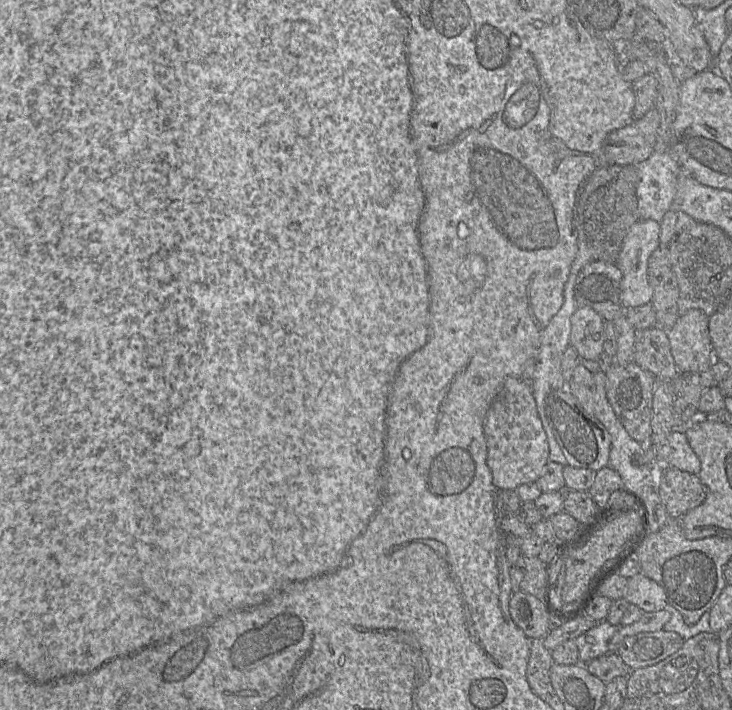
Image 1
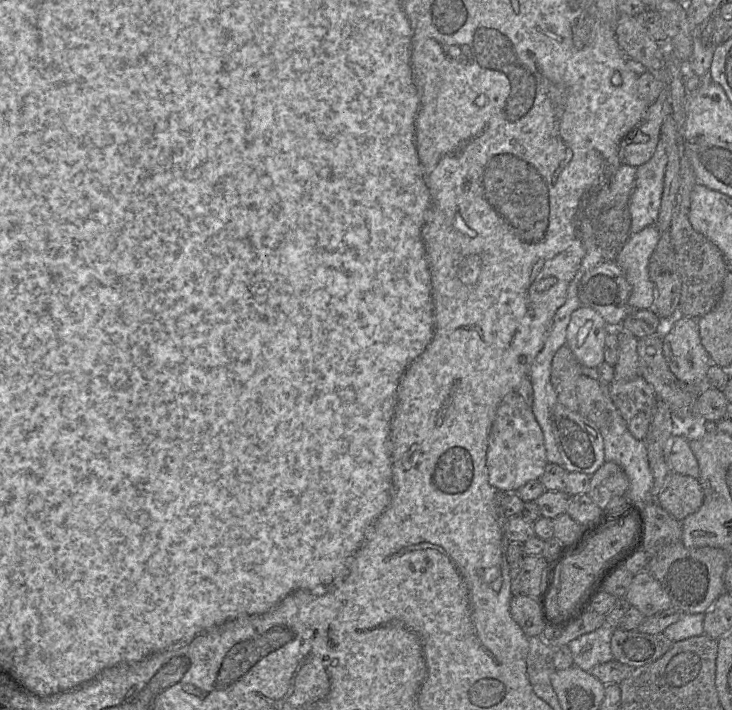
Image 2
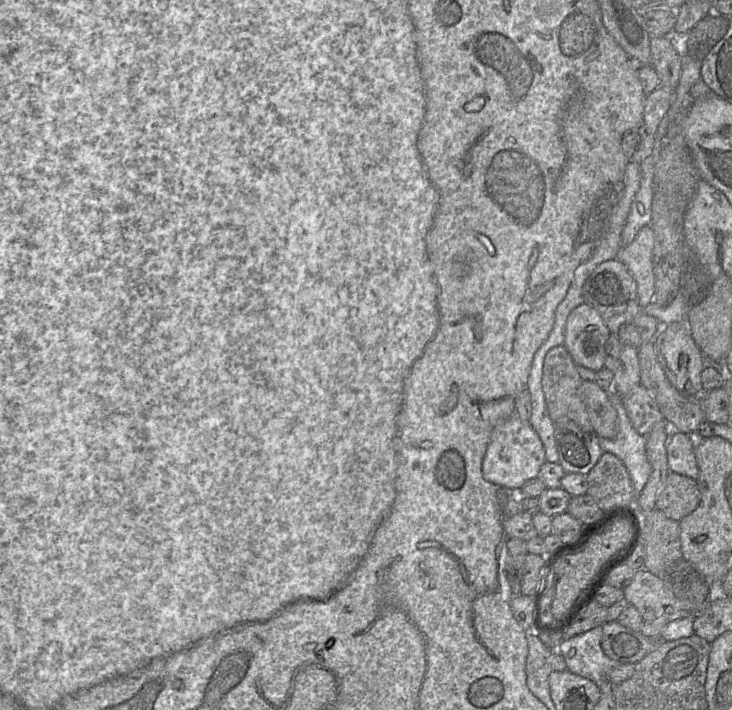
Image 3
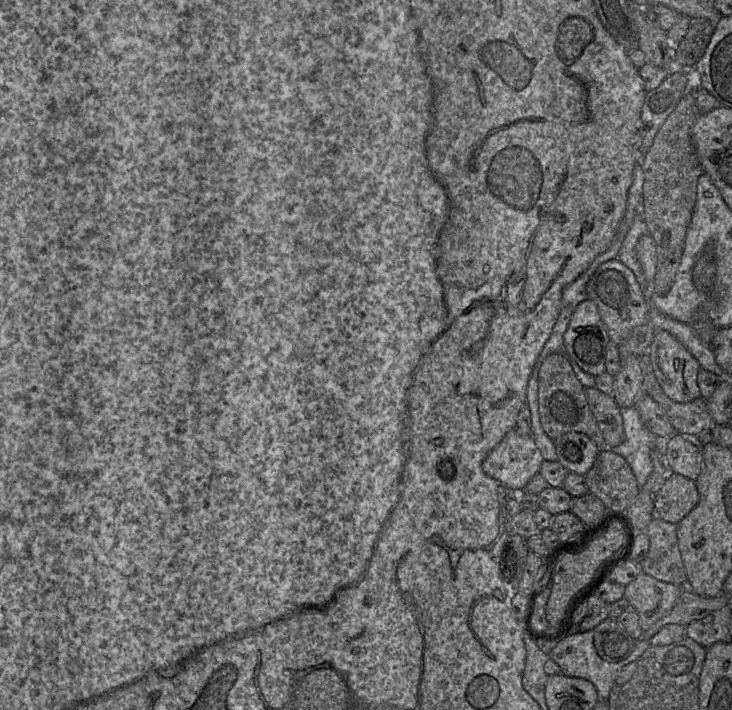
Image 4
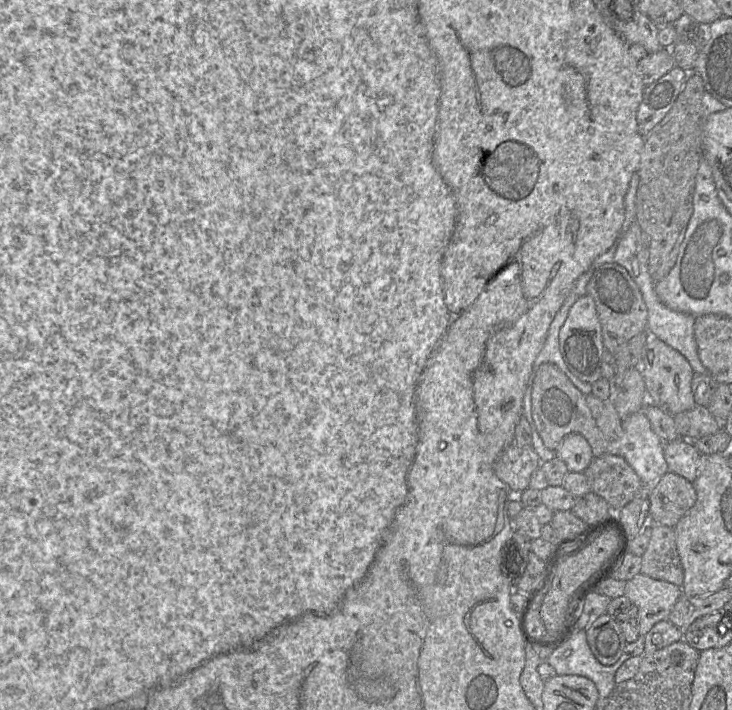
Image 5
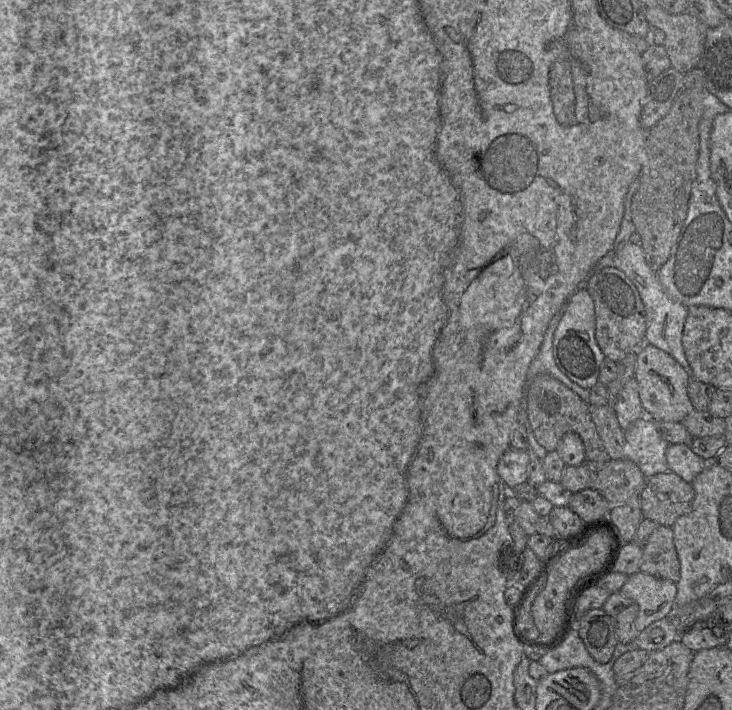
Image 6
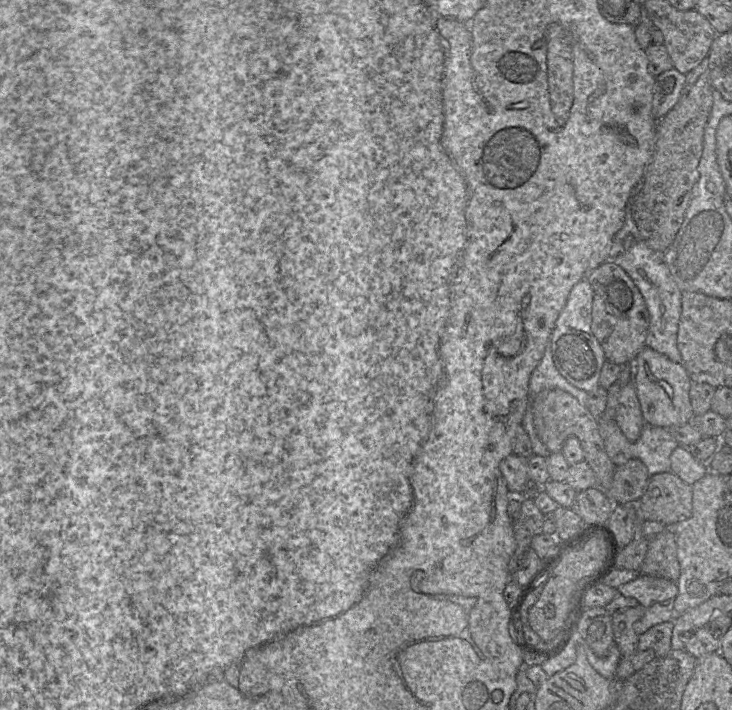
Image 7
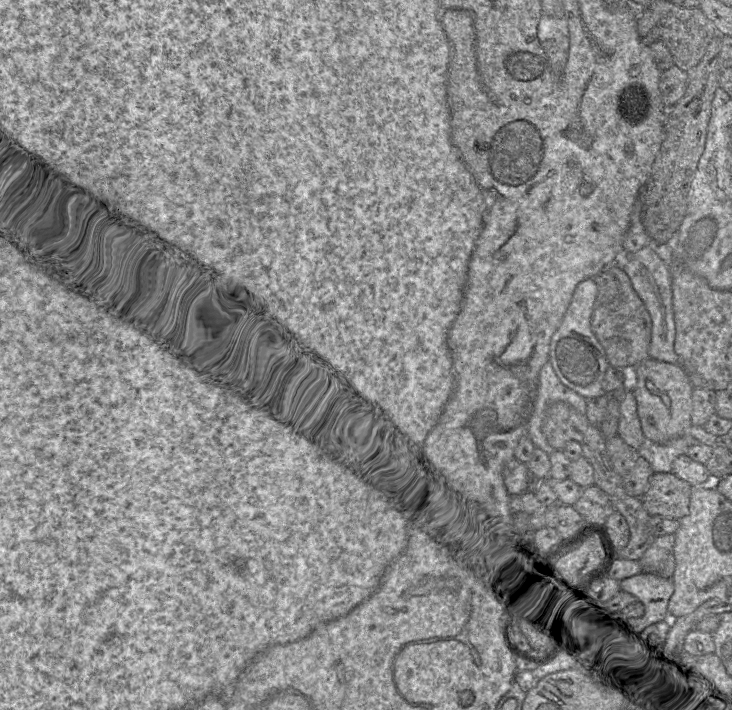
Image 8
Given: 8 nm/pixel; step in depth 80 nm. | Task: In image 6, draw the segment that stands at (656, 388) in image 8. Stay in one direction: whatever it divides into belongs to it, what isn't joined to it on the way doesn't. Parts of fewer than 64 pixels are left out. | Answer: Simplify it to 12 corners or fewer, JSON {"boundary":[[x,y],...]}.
{"boundary":[[648,343],[634,378],[643,413],[682,422],[690,374]]}

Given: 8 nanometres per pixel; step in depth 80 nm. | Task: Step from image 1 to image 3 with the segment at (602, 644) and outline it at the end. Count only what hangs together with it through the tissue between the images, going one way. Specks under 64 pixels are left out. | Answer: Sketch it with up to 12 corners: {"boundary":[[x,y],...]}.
{"boundary":[[602,626],[562,640],[567,670],[611,692]]}

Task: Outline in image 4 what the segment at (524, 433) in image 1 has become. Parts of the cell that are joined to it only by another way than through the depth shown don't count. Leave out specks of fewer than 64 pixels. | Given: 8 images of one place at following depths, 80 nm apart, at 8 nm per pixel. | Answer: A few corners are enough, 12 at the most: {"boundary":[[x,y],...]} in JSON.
{"boundary":[[508,432],[482,463],[508,490],[524,490],[543,457],[532,436]]}

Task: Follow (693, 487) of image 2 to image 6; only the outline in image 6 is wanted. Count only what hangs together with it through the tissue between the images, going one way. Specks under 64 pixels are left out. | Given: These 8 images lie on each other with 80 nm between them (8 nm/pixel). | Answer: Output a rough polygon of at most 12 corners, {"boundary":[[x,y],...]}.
{"boundary":[[667,471],[648,478],[643,519],[672,527],[690,511],[691,483]]}

